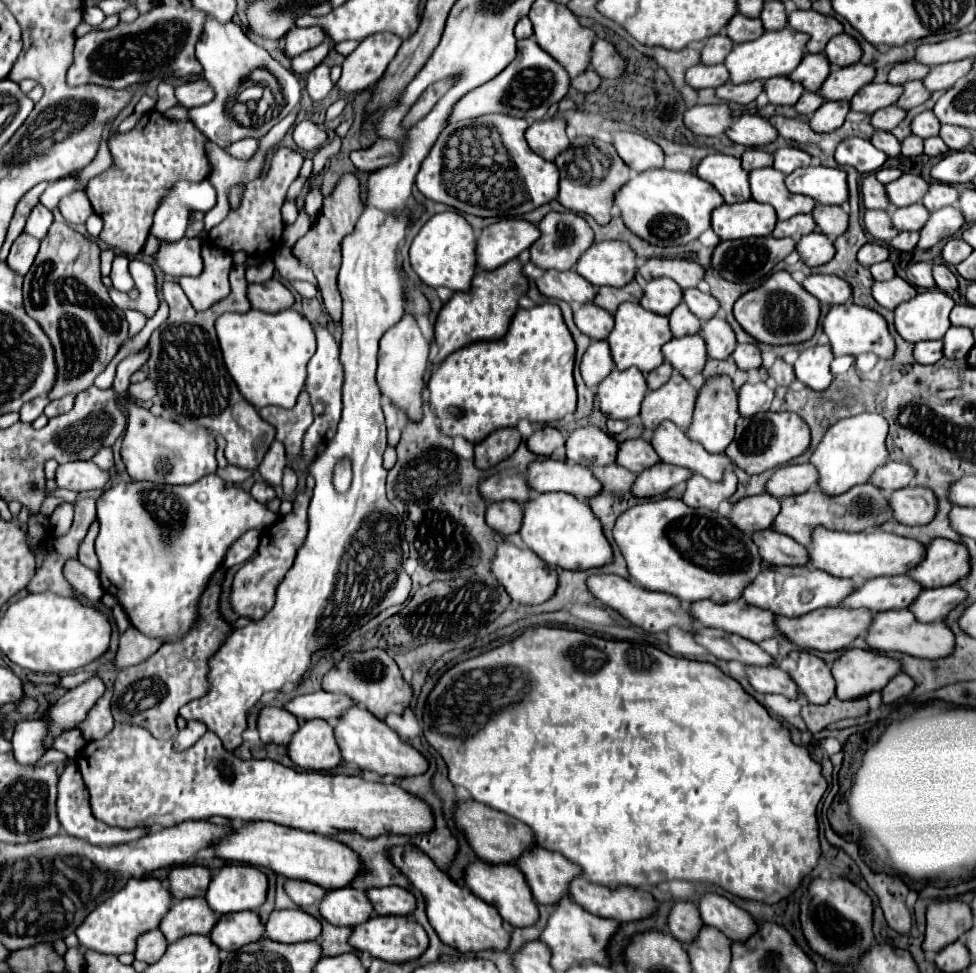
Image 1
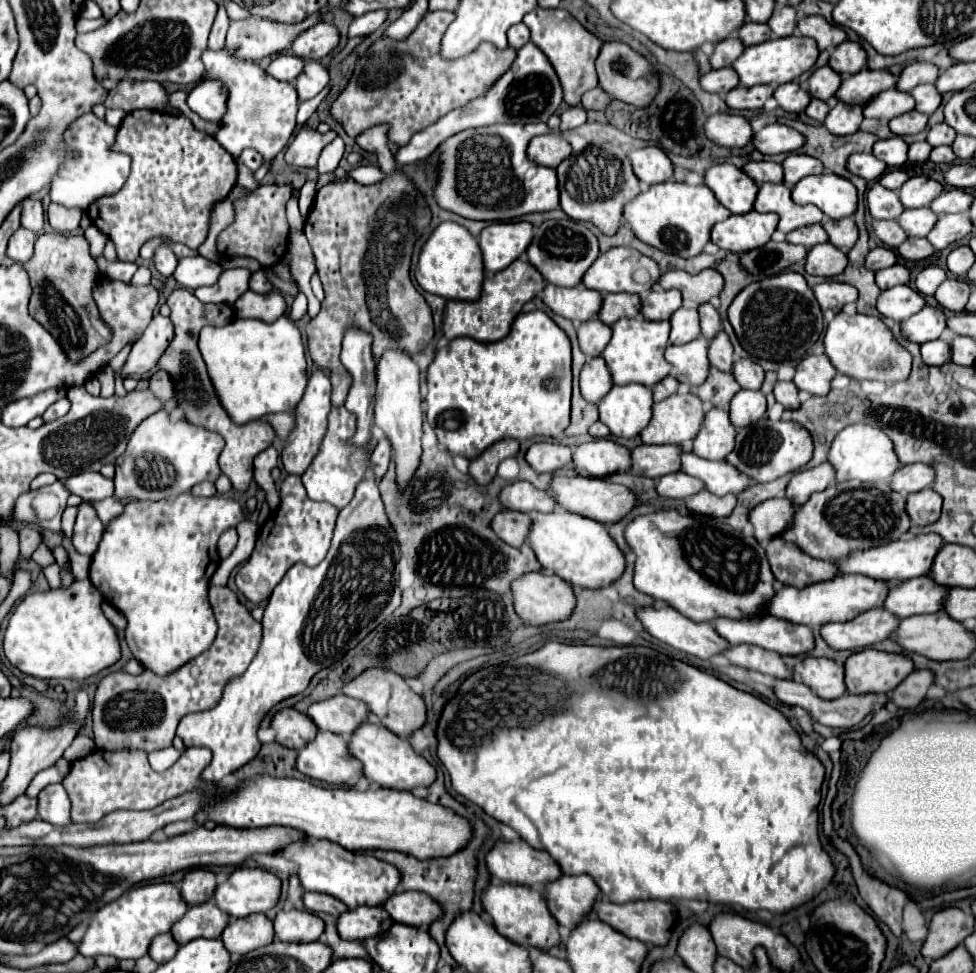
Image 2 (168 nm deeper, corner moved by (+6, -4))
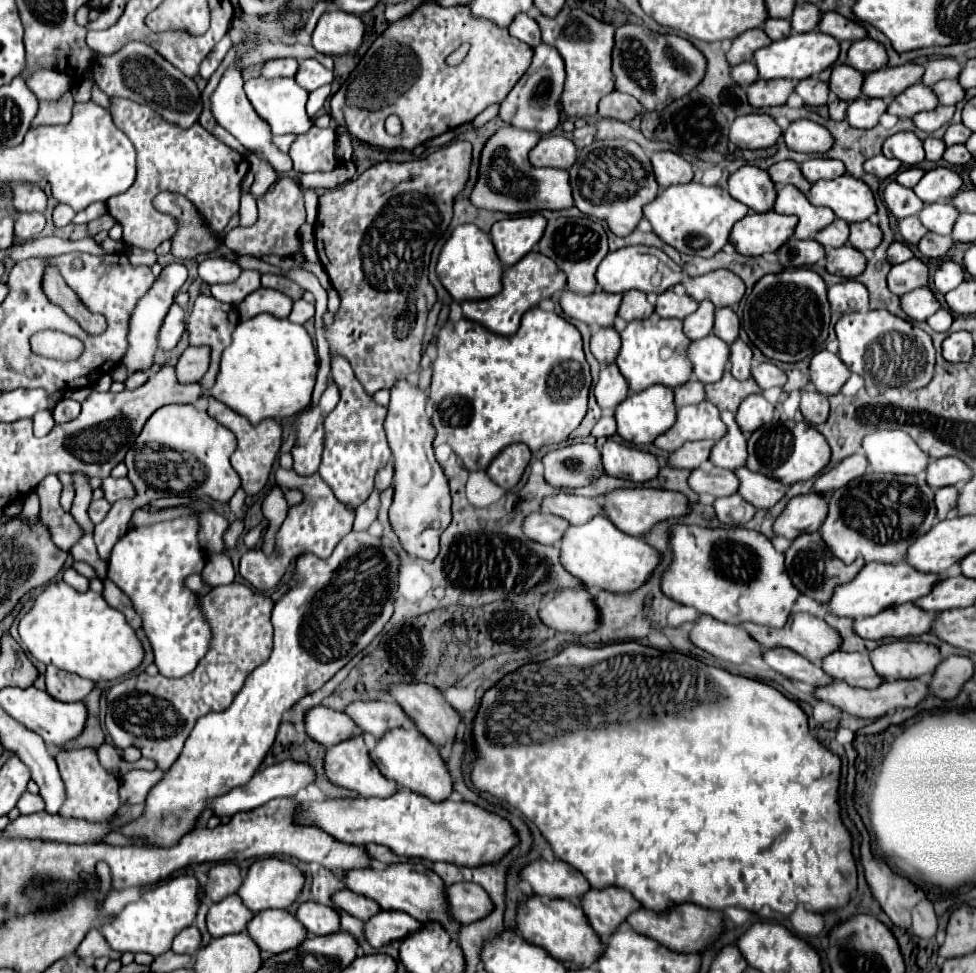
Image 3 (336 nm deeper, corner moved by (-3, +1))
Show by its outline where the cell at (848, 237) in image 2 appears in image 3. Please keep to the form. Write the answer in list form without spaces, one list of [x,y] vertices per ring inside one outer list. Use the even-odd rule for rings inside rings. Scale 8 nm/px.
[[[861,221],[861,223],[851,223],[849,225],[849,243],[863,251],[863,249],[875,249],[877,243],[881,243],[881,229],[873,225],[871,221]]]

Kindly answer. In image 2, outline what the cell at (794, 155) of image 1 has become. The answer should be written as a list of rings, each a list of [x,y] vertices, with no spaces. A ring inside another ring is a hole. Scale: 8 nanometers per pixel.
[[[790,154],[782,166],[784,166],[784,184],[786,186],[794,186],[804,176],[812,176],[812,174],[818,176],[824,172],[824,166],[820,160],[816,160],[812,156],[804,156],[804,154]]]

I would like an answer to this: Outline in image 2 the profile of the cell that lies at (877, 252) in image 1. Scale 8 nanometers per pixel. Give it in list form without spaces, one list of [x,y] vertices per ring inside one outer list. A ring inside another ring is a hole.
[[[878,246],[878,248],[872,248],[870,254],[866,256],[866,268],[876,272],[876,270],[882,270],[882,268],[894,266],[896,260],[898,260],[898,258],[896,258],[894,250],[884,248],[884,246]]]

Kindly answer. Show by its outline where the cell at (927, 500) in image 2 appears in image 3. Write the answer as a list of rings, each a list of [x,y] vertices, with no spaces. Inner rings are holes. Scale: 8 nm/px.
[[[939,487],[935,489],[935,507],[937,507],[937,519],[945,519],[951,515],[951,511],[957,505],[957,489],[955,487]]]

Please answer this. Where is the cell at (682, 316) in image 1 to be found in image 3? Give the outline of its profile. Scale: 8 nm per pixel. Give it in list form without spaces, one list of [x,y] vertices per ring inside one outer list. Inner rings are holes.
[[[701,301],[699,309],[683,319],[683,333],[691,341],[709,335],[713,329],[713,311],[715,311],[715,305],[711,301]]]

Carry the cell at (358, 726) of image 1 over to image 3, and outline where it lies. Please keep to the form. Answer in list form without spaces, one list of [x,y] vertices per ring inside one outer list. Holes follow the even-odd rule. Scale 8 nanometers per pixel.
[[[397,727],[387,731],[373,751],[369,751],[373,763],[379,767],[379,771],[395,781],[401,789],[409,789],[415,793],[421,793],[429,797],[431,801],[443,801],[451,793],[451,777],[449,771],[439,757],[439,751],[431,741],[427,741],[415,727]]]

